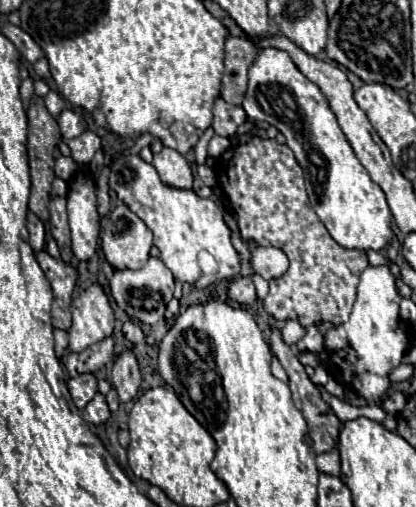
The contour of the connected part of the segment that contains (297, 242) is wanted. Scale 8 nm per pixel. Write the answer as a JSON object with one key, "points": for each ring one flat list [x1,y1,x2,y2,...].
{"points":[[252,137,250,143,234,147,232,157,228,157,228,151,222,153,214,163,214,173,230,199,242,239,278,247,290,261,288,271,270,281,264,309,280,321,300,321,306,327,306,335,298,341,298,349,320,353,324,337,318,333,316,323,330,321,340,325,348,321,356,301,358,277,368,267,366,253,348,251,328,235,328,229,310,207,302,169,286,145,278,145,274,139]]}

